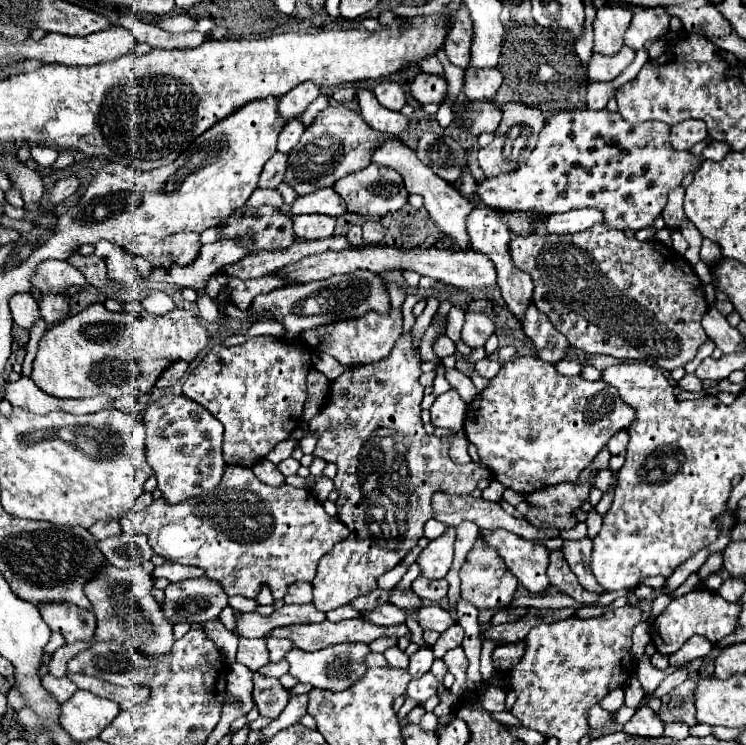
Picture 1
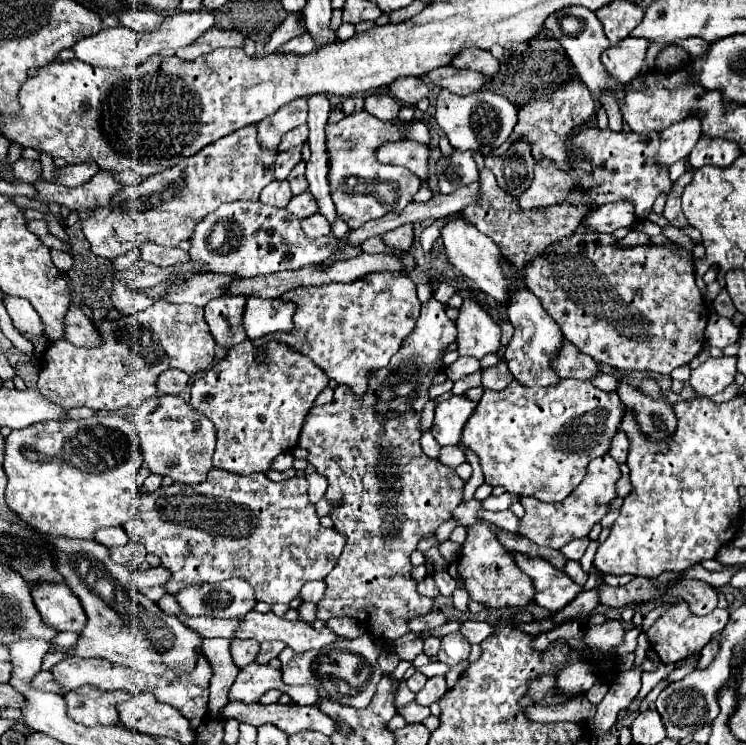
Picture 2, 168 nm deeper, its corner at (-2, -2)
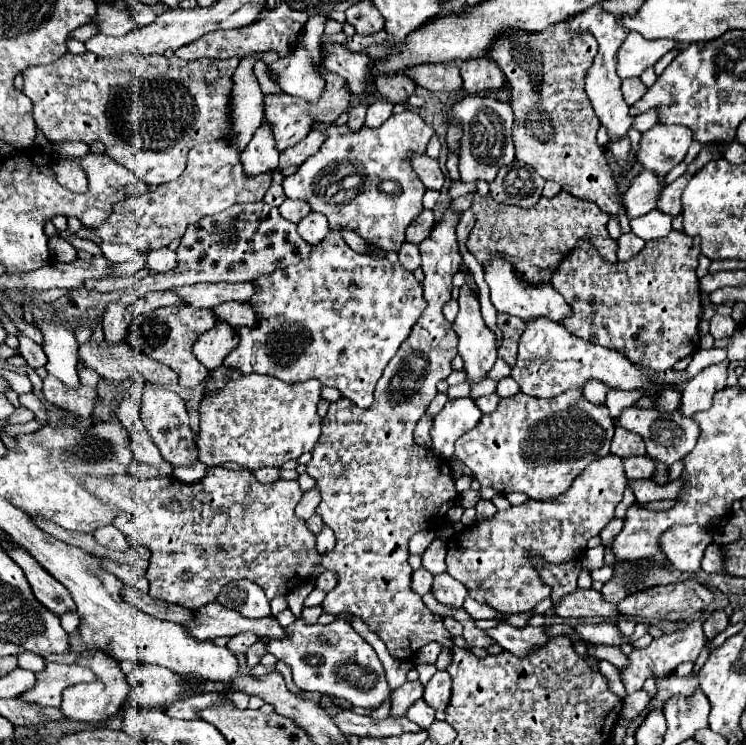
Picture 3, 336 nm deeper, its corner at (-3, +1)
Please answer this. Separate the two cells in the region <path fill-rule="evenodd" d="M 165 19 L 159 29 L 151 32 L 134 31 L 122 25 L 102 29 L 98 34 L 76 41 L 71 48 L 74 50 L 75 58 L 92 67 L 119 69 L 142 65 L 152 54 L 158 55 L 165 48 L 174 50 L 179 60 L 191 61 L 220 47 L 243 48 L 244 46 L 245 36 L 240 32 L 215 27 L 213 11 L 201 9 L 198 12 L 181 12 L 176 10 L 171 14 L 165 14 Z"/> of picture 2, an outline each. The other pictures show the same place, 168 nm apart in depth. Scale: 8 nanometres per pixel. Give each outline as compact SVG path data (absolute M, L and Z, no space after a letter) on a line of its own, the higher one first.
M201 9L198 12L176 10L171 14L165 14L165 19L159 29L151 32L134 31L122 25L102 29L98 34L76 41L71 48L74 50L75 58L92 67L119 69L126 66L142 65L152 54L158 55L165 48L176 51L179 48L190 46L200 38L201 34L215 27L213 11L206 9Z
M213 27L201 34L190 46L177 49L175 55L179 60L191 61L220 47L243 48L244 39L245 36L235 30L227 31Z

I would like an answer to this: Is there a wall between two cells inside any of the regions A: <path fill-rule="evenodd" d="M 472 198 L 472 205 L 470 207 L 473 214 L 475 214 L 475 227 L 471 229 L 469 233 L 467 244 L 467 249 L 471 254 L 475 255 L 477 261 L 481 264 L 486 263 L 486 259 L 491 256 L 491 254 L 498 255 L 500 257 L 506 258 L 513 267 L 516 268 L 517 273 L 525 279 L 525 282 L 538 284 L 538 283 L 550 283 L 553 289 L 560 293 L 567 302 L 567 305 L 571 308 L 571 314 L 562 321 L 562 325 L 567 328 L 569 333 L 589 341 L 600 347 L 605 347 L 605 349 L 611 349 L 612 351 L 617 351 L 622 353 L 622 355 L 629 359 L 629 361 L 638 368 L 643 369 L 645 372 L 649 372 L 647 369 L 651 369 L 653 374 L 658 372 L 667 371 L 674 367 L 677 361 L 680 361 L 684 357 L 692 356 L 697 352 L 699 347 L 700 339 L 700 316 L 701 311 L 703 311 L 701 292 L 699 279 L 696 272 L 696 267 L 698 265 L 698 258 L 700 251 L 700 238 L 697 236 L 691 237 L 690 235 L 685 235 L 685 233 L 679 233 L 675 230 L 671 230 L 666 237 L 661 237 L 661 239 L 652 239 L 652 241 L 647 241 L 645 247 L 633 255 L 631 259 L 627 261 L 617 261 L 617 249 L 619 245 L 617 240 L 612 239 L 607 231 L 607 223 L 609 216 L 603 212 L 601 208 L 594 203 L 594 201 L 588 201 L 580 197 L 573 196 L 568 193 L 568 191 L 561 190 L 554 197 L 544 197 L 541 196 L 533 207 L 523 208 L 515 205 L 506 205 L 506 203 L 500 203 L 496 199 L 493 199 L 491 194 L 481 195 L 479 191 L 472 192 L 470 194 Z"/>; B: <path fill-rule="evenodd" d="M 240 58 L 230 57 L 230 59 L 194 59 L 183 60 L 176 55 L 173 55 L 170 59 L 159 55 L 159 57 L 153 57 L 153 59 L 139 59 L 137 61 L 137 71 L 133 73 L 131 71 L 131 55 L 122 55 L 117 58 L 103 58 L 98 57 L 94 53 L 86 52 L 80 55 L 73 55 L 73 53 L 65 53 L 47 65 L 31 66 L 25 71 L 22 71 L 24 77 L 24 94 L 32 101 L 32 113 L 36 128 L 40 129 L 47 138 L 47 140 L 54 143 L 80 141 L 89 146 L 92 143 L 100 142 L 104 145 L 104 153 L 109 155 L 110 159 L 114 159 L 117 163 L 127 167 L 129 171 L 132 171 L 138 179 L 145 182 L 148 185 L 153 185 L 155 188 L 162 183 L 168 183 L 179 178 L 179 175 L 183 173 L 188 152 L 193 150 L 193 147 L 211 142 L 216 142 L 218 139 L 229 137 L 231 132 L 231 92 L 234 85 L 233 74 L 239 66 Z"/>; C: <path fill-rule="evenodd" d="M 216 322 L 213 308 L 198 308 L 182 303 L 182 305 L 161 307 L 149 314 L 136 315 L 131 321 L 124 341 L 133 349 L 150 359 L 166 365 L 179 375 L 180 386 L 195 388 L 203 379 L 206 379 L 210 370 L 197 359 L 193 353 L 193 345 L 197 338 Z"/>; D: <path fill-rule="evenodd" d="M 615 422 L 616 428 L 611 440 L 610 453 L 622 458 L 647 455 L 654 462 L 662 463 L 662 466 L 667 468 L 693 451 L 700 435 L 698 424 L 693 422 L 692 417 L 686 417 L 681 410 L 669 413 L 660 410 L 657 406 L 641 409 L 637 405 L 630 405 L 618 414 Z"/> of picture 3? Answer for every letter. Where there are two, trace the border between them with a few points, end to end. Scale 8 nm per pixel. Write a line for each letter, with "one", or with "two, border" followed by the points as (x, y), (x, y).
A: two, border (617, 261), (610, 262), (605, 259), (584, 237), (558, 262), (551, 274), (550, 282)
B: one
C: one
D: two, border (616, 426), (622, 426), (627, 430), (636, 432), (644, 443), (646, 454)

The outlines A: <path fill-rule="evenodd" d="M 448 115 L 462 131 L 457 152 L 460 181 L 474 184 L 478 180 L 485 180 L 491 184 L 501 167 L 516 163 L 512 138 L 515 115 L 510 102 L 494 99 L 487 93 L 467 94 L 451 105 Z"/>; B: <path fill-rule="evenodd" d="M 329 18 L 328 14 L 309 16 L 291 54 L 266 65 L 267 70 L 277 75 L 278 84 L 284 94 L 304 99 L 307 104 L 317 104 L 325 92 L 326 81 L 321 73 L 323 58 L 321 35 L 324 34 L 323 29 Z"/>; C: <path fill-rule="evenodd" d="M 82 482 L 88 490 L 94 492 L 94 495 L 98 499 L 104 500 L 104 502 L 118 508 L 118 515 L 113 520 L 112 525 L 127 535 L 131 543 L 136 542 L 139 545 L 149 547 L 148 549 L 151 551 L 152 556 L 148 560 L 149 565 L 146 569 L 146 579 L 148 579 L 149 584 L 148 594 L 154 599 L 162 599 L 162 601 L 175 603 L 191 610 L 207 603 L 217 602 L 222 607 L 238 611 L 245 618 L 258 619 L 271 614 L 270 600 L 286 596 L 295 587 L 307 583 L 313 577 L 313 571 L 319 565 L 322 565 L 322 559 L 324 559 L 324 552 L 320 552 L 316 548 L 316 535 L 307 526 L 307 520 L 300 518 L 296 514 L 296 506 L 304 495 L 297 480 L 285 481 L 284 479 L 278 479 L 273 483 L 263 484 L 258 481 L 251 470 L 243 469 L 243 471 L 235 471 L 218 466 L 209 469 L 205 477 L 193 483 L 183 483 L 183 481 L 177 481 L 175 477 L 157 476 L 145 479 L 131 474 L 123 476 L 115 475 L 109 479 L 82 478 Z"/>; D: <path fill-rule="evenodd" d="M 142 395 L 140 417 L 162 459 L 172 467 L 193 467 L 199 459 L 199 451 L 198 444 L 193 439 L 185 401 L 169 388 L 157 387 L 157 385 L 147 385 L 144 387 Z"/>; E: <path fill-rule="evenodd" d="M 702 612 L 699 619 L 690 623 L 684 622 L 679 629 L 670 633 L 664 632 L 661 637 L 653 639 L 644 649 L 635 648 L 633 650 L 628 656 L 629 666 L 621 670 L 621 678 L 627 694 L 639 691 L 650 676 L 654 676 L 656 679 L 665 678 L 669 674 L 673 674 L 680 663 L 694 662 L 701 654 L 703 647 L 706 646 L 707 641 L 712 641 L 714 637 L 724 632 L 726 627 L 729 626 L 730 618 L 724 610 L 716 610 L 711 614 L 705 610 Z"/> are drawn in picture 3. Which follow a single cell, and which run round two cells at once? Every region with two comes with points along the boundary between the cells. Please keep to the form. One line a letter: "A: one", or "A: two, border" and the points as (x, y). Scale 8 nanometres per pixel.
A: one
B: one
C: two, border (270, 599), (254, 581), (249, 578), (239, 578), (227, 582), (217, 592), (215, 601)
D: one
E: two, border (710, 614), (703, 624), (704, 635), (708, 639)

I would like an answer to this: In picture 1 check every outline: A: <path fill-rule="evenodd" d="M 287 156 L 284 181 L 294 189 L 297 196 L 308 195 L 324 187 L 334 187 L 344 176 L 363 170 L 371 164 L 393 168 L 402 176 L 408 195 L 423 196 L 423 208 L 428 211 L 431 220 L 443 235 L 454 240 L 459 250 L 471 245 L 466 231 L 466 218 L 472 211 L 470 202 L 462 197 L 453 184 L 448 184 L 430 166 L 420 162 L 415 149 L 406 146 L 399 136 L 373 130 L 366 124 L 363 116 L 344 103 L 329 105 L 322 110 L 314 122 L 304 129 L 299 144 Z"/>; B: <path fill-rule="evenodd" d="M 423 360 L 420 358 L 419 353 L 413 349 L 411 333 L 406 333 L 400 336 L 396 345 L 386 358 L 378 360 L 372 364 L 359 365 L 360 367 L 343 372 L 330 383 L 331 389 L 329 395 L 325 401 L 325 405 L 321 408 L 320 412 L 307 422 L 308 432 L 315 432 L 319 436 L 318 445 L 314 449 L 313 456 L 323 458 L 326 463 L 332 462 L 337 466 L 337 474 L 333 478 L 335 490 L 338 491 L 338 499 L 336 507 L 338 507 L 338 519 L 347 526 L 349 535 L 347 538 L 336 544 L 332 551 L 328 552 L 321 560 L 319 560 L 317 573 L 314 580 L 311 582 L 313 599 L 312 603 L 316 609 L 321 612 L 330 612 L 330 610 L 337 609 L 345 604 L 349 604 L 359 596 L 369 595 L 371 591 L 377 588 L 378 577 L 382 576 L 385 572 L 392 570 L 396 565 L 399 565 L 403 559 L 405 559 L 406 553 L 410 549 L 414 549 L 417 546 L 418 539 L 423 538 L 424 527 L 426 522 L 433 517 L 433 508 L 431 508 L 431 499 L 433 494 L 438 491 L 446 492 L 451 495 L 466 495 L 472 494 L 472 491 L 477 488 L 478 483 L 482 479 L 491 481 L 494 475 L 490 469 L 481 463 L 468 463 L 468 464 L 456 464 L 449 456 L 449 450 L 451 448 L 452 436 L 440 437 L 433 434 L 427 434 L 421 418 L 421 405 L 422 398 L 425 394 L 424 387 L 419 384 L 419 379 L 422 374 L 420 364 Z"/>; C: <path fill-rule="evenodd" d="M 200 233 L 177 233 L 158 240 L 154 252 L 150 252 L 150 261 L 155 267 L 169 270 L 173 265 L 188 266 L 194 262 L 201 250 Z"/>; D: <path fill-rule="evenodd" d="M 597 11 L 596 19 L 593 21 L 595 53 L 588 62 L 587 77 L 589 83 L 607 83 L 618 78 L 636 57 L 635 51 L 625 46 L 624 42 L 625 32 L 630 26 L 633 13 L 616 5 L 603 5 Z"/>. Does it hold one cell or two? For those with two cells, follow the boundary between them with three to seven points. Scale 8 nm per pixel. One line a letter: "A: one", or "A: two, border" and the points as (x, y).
A: two, border (382, 134), (375, 143), (370, 155), (369, 161), (371, 163)
B: one
C: one
D: two, border (624, 44), (613, 55), (595, 53)

